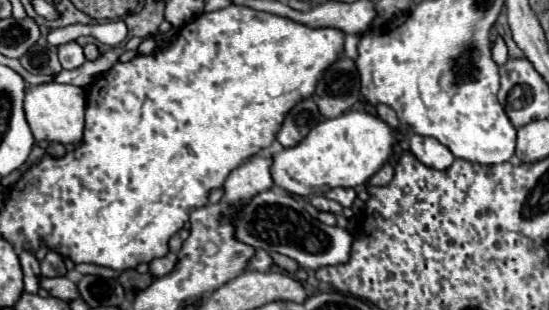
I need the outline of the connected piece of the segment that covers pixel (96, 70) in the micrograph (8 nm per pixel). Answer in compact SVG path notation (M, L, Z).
M113 47L111 51L107 51L105 55L101 55L97 61L87 61L79 69L71 69L71 71L63 69L61 73L57 73L53 77L53 81L67 83L67 85L77 85L77 87L85 87L85 85L97 81L99 77L103 77L113 67L113 63L119 59L121 53L123 53L121 47Z

